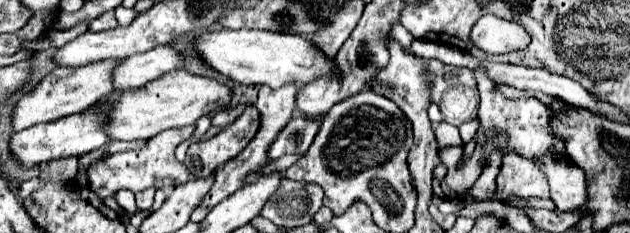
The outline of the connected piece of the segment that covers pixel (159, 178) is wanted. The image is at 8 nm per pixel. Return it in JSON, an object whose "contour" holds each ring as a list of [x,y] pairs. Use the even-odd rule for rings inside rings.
{"contour":[[[195,124],[179,128],[179,130],[167,130],[163,134],[157,134],[155,138],[147,140],[147,144],[143,148],[135,148],[135,150],[127,150],[127,152],[117,152],[111,156],[105,156],[101,160],[95,160],[89,168],[87,168],[87,182],[89,188],[99,196],[99,198],[109,198],[115,196],[121,188],[127,188],[131,192],[143,192],[147,188],[165,188],[165,186],[179,186],[185,184],[193,178],[197,178],[195,174],[187,172],[185,164],[177,162],[175,158],[175,148],[185,142],[187,138],[191,138],[191,134],[195,132]]]}

